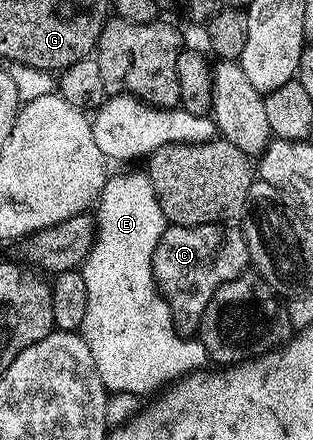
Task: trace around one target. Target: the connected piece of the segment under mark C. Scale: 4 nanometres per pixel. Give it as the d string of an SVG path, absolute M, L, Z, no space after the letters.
M223 222L202 226L166 225L155 248L153 278L169 306L175 329L186 336L196 335L203 312L207 312L207 304L211 304L211 296L215 296L223 284L242 277L250 266L244 233L236 225Z

